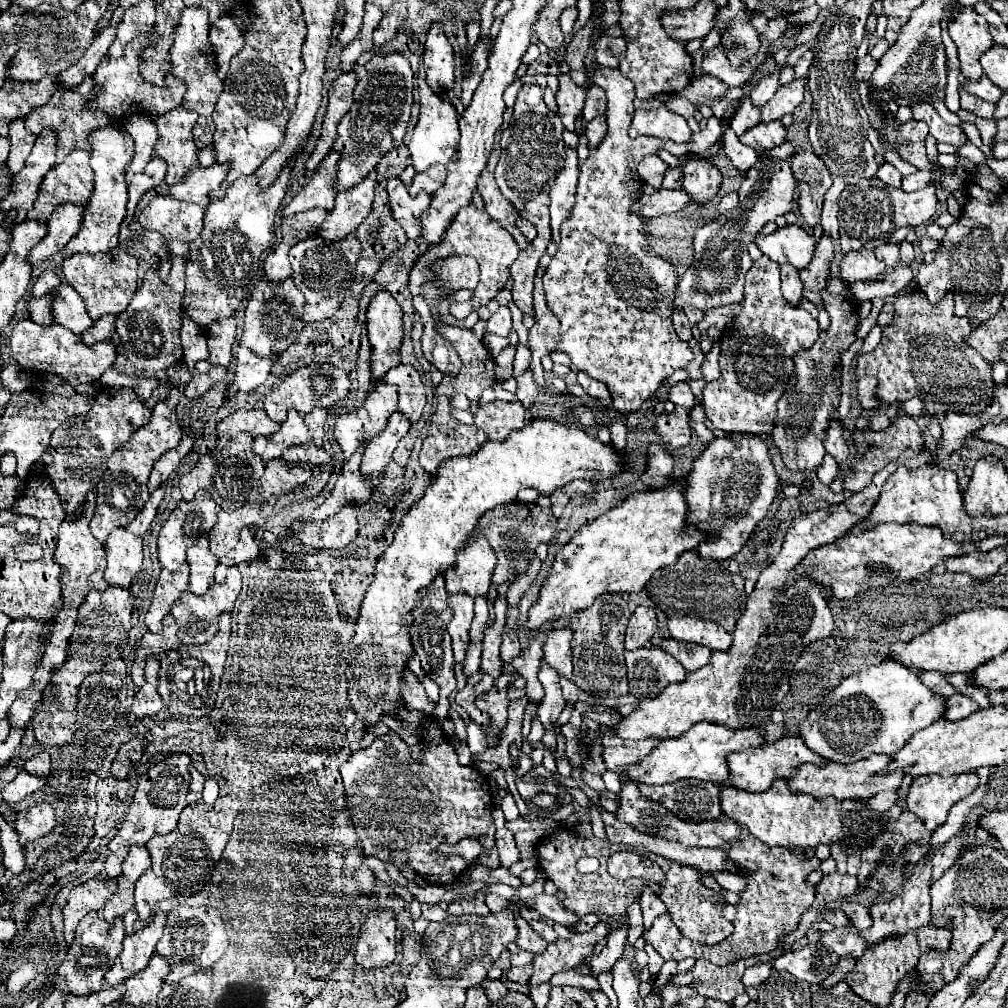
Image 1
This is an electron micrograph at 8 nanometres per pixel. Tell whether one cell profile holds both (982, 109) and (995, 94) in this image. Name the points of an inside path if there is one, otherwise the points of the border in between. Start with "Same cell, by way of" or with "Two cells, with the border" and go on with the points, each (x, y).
Two cells, with the border (962, 84), (966, 86), (967, 91), (970, 91), (973, 95), (976, 95), (977, 97), (980, 97), (981, 99), (988, 101), (989, 103), (996, 104)

